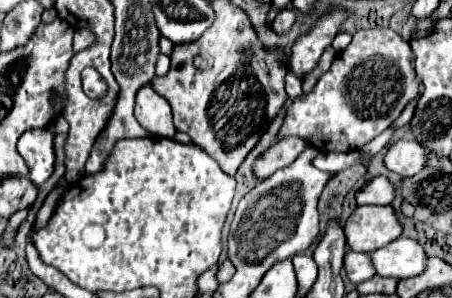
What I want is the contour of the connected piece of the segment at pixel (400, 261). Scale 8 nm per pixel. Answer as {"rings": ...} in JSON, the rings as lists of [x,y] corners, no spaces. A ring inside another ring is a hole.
{"rings":[[[396,238],[394,242],[374,250],[370,254],[372,266],[378,276],[410,278],[424,270],[426,254],[424,248],[412,238]]]}

